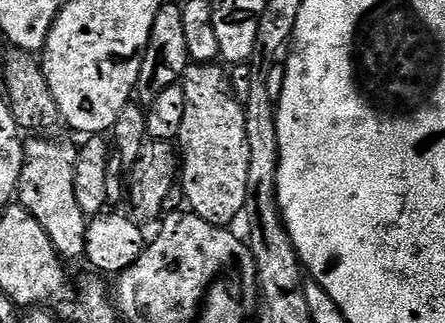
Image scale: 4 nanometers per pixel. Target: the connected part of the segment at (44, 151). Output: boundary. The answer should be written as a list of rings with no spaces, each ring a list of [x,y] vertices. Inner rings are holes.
[[[30,140],[23,146],[23,169],[19,179],[18,203],[23,205],[49,234],[56,252],[64,261],[82,261],[87,255],[86,238],[88,217],[77,206],[75,189],[75,167],[77,166],[78,147],[73,143],[62,144],[59,140]]]

